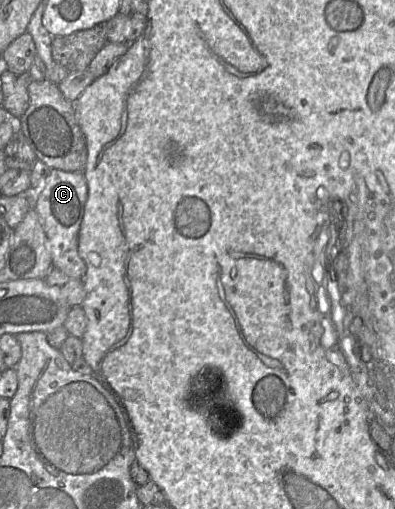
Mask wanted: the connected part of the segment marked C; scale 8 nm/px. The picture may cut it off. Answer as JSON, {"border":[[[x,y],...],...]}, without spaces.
{"border":[[[51,169],[37,193],[33,193],[32,208],[37,212],[45,231],[53,267],[71,278],[83,280],[86,264],[78,253],[78,237],[88,197],[87,182],[82,172]]]}

